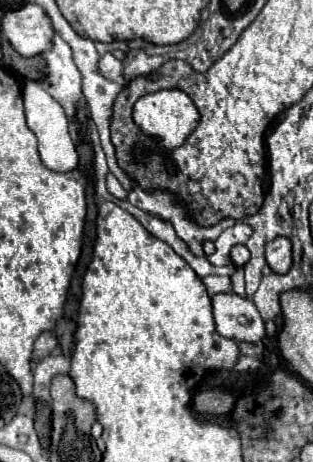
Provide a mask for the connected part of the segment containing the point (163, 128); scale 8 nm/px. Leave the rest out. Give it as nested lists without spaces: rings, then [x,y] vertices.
[[[163,89],[163,91],[141,97],[133,107],[133,119],[147,135],[159,137],[163,143],[163,149],[171,151],[173,147],[179,147],[187,139],[187,135],[197,127],[199,111],[183,91]]]

